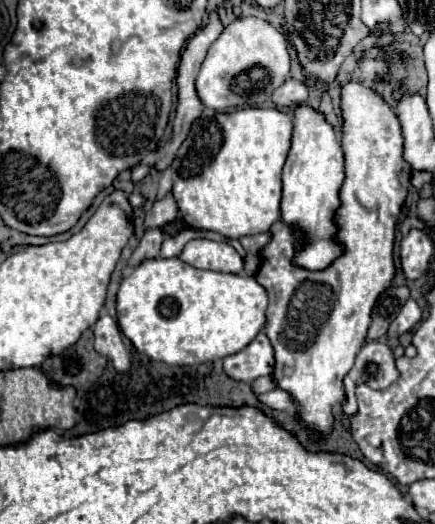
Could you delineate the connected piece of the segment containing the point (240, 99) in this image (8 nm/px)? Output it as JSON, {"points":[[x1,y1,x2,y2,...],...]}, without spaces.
{"points":[[240,17,210,45,196,77,196,91,202,105,214,111,230,107,260,107,286,81,288,73,290,55,282,31,256,17]]}

